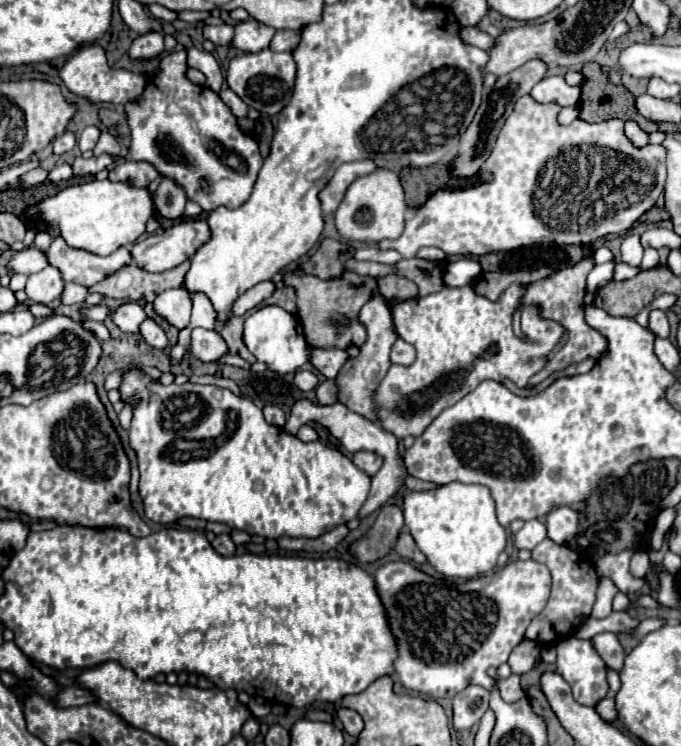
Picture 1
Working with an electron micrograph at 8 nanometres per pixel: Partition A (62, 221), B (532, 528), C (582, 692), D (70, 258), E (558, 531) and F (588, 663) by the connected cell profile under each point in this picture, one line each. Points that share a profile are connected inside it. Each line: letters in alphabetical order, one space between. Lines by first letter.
A
B
C F
D
E

